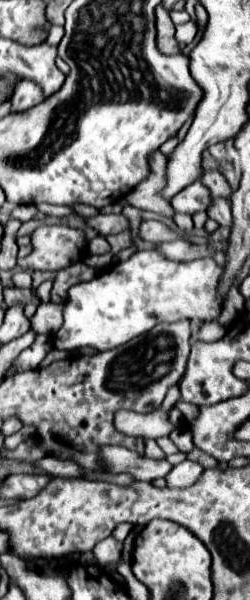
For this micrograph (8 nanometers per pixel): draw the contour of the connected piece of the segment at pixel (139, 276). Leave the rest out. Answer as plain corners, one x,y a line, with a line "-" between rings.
140,250
130,260
118,262
90,282
76,284
68,290
64,324
56,336
52,336
52,346
58,350
90,346
104,352
126,344
160,322
212,322
222,310
222,296
218,292
222,274
224,268
212,258
176,262
168,260
158,250

